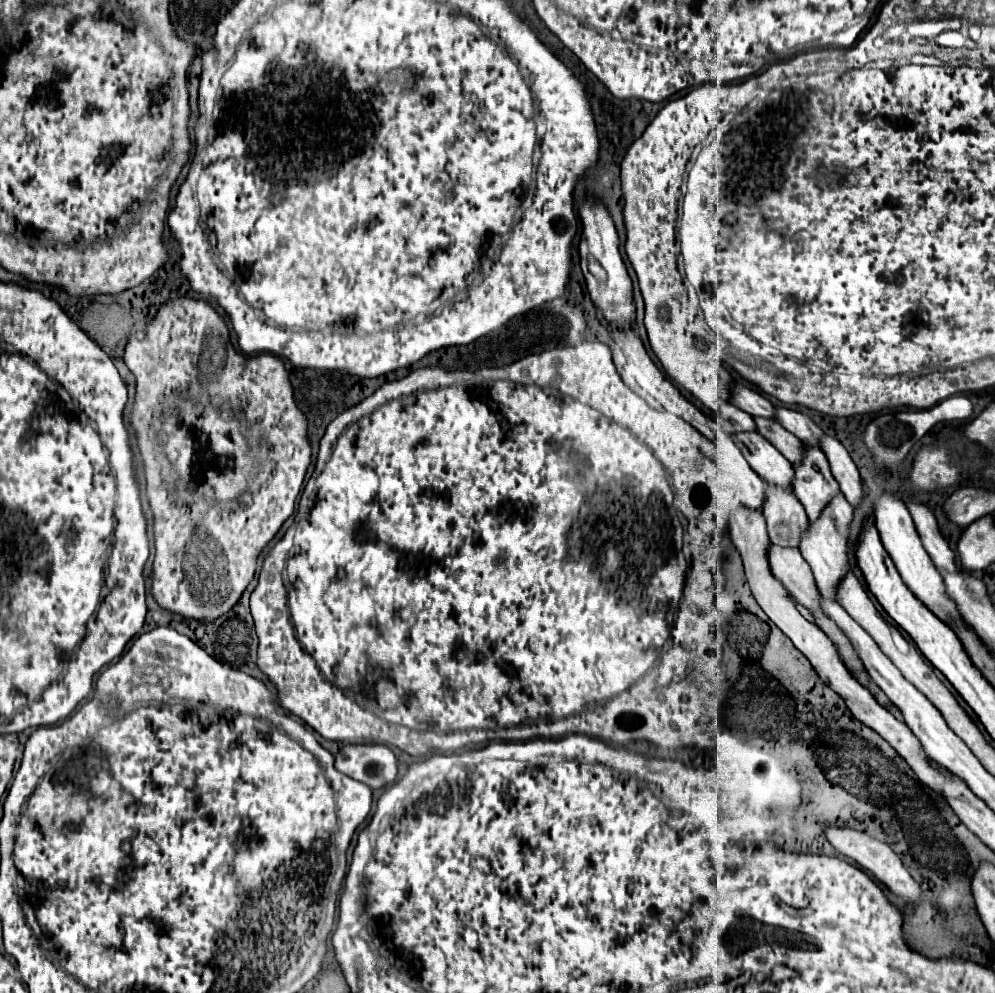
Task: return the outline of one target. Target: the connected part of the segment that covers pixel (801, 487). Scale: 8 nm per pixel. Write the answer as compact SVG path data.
M806 447L804 463L796 467L794 493L804 505L810 523L822 515L824 507L834 497L840 495L840 487L828 467L828 459L822 451L816 451L816 447Z

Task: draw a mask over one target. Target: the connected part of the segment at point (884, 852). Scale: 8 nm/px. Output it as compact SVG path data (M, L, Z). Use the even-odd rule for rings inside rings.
M828 825L824 829L824 835L826 839L836 847L838 853L842 853L844 857L856 861L860 867L868 869L876 879L880 879L884 885L888 885L896 895L904 897L908 903L918 903L918 897L920 897L920 887L916 885L916 881L910 877L910 873L906 871L906 867L902 865L900 857L890 849L888 843L882 843L862 831L856 831L856 829L850 829L850 827L836 827L836 825Z

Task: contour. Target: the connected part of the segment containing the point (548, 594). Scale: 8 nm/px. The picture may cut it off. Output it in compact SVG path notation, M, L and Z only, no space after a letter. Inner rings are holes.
M584 341L576 347L556 347L552 351L530 355L510 365L512 365L510 369L484 367L476 371L444 371L441 367L413 370L400 380L384 383L374 395L370 395L356 407L342 412L330 422L326 435L319 442L315 471L303 490L294 524L276 543L276 547L266 555L258 577L258 585L250 595L250 611L254 617L256 635L260 639L258 643L260 671L270 679L270 683L274 683L278 691L276 695L278 705L284 711L300 717L308 727L318 731L324 739L344 741L344 743L364 743L364 741L392 743L398 749L410 753L412 757L426 757L434 753L434 749L440 751L468 749L492 739L504 739L504 741L526 741L534 737L556 739L570 733L598 737L612 745L624 745L626 741L646 739L664 749L696 747L696 743L700 743L700 747L710 747L712 745L712 737L708 731L710 719L704 717L702 705L700 709L694 711L694 701L722 703L722 699L726 699L724 697L726 691L732 687L726 685L726 675L734 675L732 667L724 665L724 655L728 645L726 629L730 627L730 615L738 611L740 603L730 595L730 591L722 589L718 601L712 603L712 615L708 615L708 611L696 611L696 547L684 547L684 541L682 547L682 531L684 527L696 527L696 511L678 511L676 515L664 467L654 457L654 453L646 445L642 445L646 443L648 435L658 435L658 433L664 435L666 425L670 425L670 429L676 429L678 419L676 417L670 419L670 415L650 409L630 387L626 387L616 371L608 345L598 341L594 343ZM494 369L504 369L504 379L494 379ZM668 635L671 635L673 645L660 654Z

